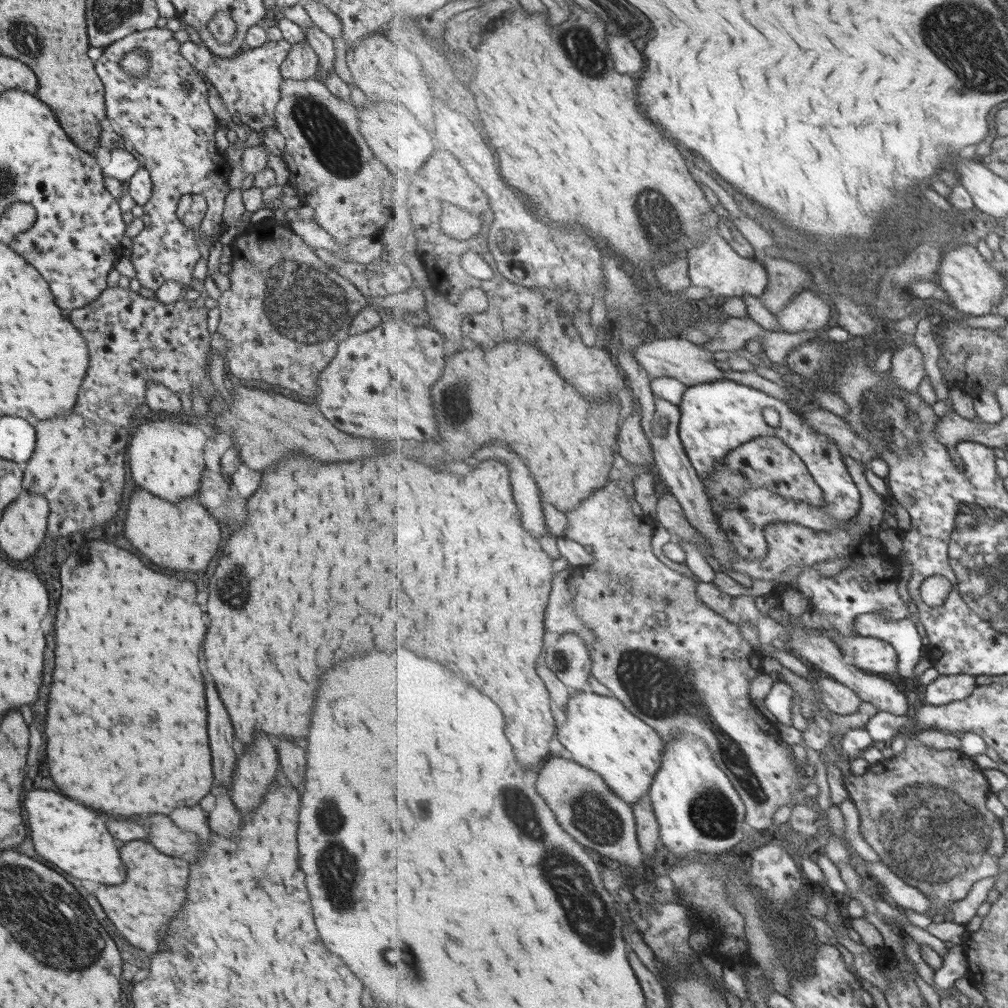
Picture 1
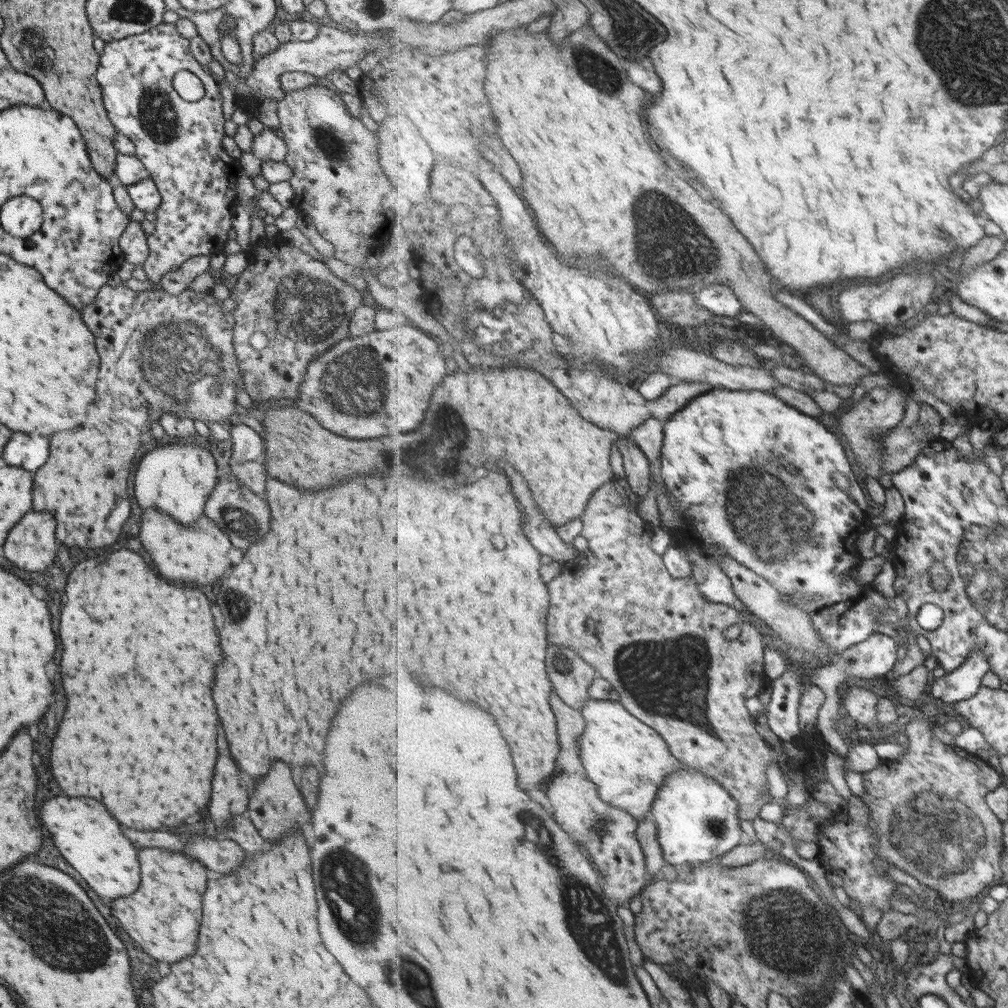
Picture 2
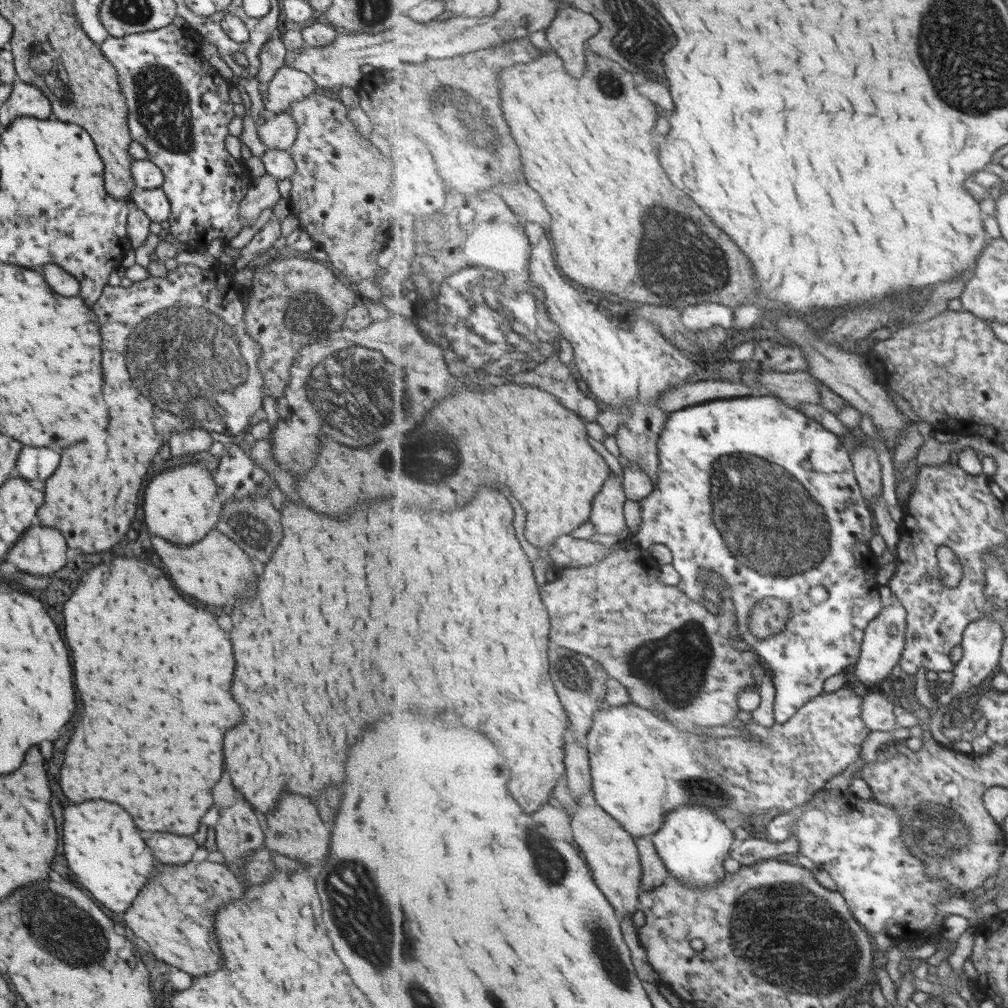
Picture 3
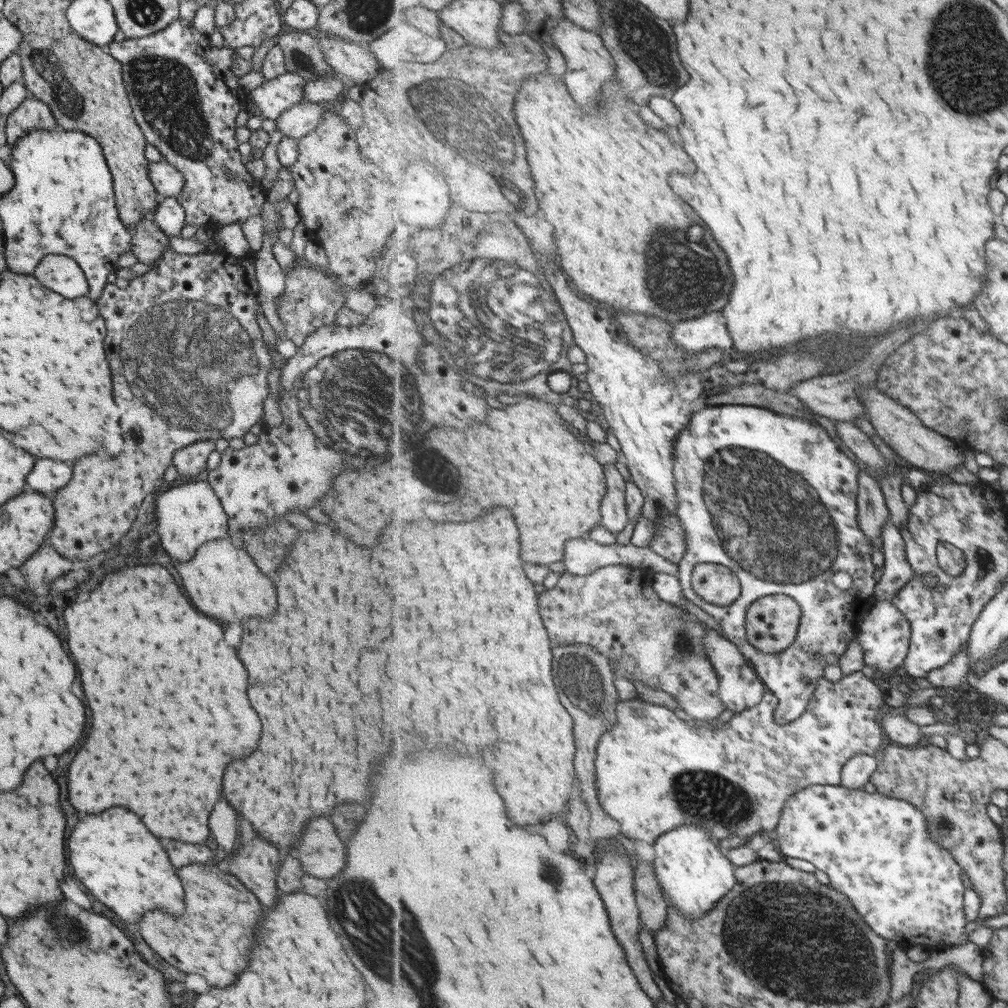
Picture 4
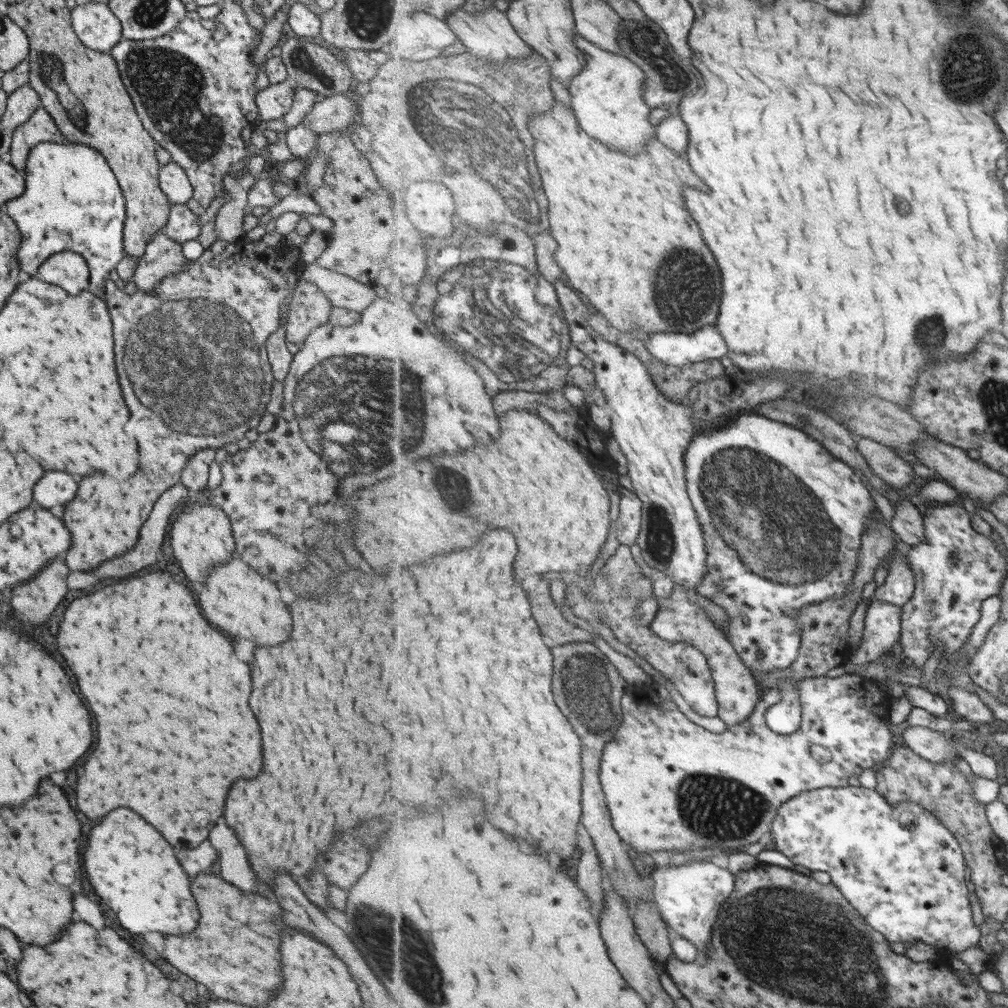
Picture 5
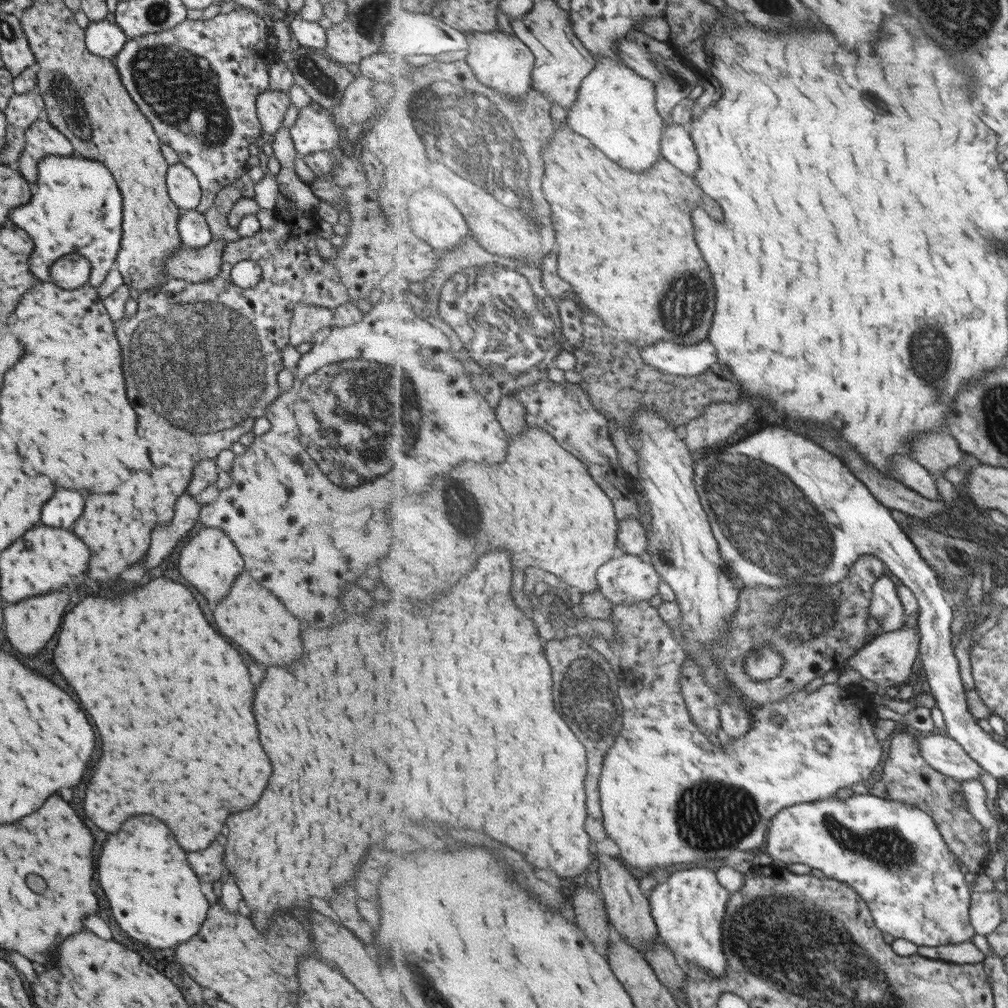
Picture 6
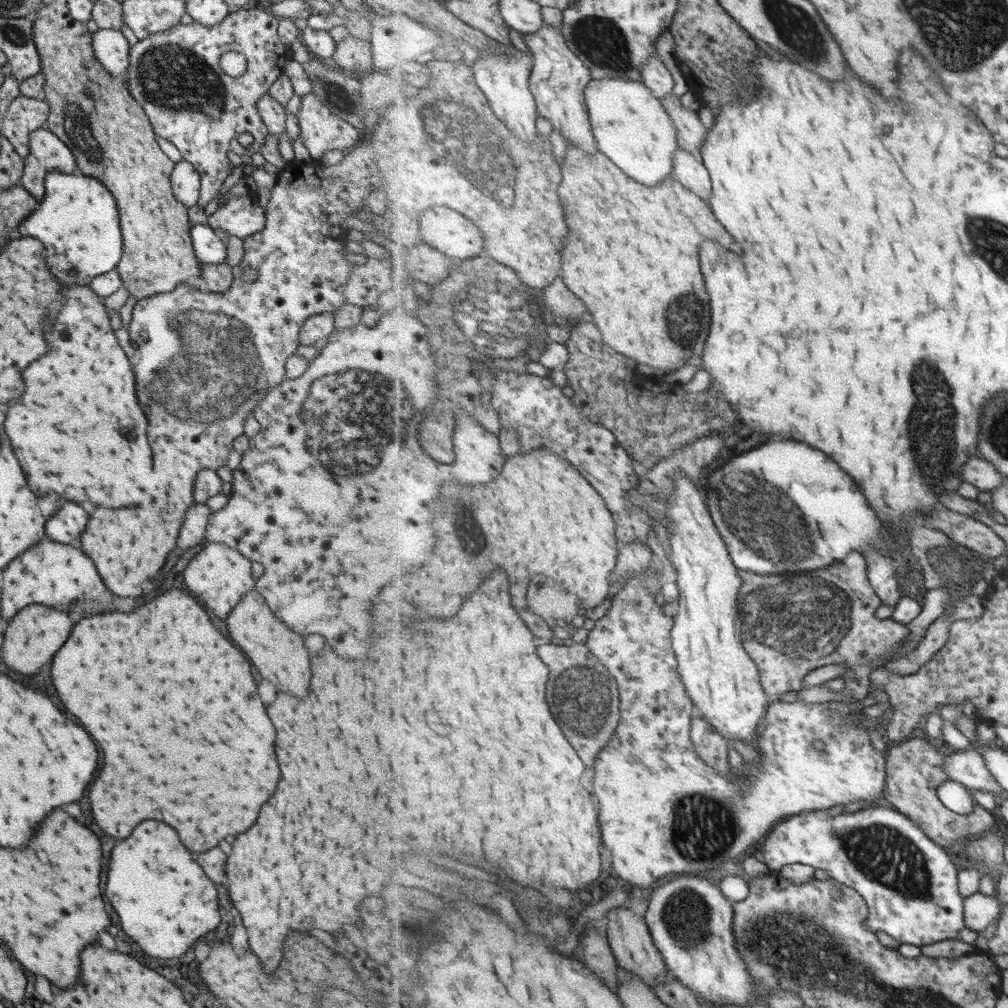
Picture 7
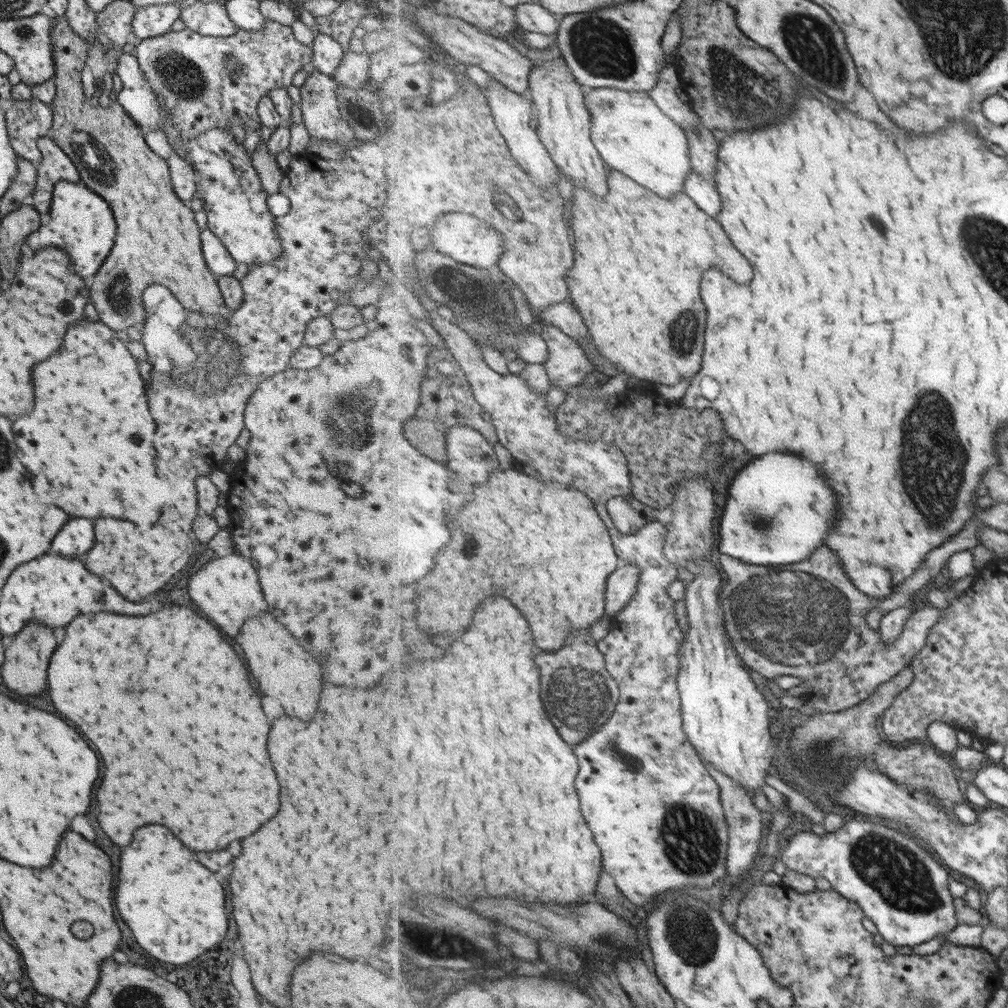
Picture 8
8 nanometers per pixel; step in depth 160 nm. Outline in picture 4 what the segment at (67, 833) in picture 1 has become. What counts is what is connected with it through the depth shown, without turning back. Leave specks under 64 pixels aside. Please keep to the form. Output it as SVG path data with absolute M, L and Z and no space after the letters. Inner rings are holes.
M113 806L99 814L87 814L69 832L67 852L69 852L67 862L71 864L75 878L89 890L89 894L95 900L99 900L119 918L139 920L139 916L151 908L165 908L167 912L173 912L173 914L179 914L183 910L183 890L177 876L173 874L173 866L169 866L169 860L163 848L159 846L157 838L153 838L145 830L145 826L139 822L139 818L133 812Z

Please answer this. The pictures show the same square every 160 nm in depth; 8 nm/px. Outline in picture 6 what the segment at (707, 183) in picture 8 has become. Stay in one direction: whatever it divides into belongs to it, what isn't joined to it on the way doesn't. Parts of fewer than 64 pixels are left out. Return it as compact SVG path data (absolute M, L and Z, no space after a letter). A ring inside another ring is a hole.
M667 125L662 148L662 156L665 159L669 159L669 162L683 172L696 178L700 157L697 155L697 148L690 132L687 132L682 125Z

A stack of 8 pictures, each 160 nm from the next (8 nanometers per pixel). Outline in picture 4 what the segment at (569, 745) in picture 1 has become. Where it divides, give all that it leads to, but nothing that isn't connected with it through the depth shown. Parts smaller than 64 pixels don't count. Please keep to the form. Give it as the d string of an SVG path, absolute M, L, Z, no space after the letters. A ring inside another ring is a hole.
M863 671L844 675L839 681L835 682L822 678L803 716L786 725L782 725L776 721L776 706L779 700L775 693L767 690L763 700L757 706L733 715L721 729L701 727L700 723L698 723L698 729L694 728L693 725L690 726L687 724L687 720L683 721L683 716L679 711L669 710L665 706L645 702L639 694L636 694L633 699L621 700L621 704L617 706L617 718L619 718L619 722L617 722L617 726L613 726L613 730L603 733L601 746L597 748L597 754L599 754L597 756L597 778L599 778L597 780L597 788L599 788L601 804L603 804L603 808L607 810L607 813L613 819L621 822L620 832L625 837L644 840L652 845L656 843L656 840L662 834L677 830L681 828L680 826L686 824L701 824L701 826L713 830L713 834L717 834L717 838L721 838L721 840L733 838L733 836L751 836L751 834L755 834L754 838L757 838L760 832L773 835L780 825L782 812L784 812L786 804L802 788L804 789L813 785L839 786L842 781L843 767L855 755L865 753L880 756L887 738L882 725L882 718L887 713L886 710L881 708L885 704L885 698L881 694L882 689L879 688L878 684L875 684L875 680L871 682Z

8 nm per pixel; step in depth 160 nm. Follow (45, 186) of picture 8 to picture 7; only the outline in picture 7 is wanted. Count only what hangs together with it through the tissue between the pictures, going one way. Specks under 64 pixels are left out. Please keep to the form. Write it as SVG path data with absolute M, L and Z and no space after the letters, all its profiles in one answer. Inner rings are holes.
M47 129L29 134L29 152L24 162L21 186L37 201L44 195L44 176L47 171L60 170L65 174L76 171L76 160L69 147Z

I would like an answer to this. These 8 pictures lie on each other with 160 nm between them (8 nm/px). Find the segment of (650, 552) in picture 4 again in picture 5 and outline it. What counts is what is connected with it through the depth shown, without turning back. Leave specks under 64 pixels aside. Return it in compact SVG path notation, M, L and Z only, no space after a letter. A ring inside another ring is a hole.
M675 584L672 595L666 600L669 604L660 606L651 625L652 629L665 640L683 641L701 650L708 659L709 666L712 667L712 675L716 682L716 697L720 706L719 718L727 727L740 725L753 714L763 695L763 690L755 680L755 676L751 674L751 669L745 664L726 634L709 620L708 612L699 606L693 592L683 584Z

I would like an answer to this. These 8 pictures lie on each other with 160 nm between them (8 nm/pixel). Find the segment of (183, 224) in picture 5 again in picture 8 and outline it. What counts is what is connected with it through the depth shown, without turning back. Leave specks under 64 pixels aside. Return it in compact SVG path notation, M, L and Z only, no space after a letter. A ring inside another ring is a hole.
M207 229L200 230L200 249L204 263L214 276L231 276L236 262L219 239Z

